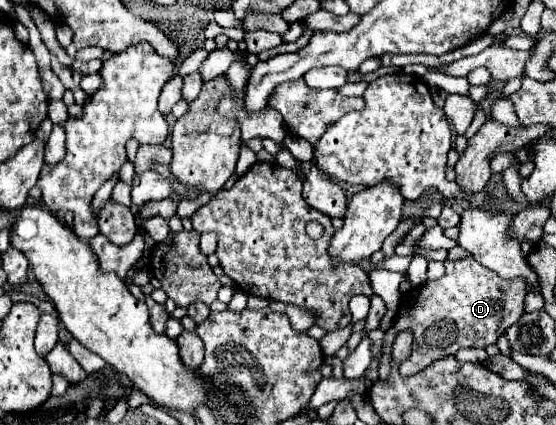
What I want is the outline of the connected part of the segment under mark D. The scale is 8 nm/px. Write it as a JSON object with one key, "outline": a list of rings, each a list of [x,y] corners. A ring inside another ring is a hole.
{"outline":[[[470,257],[460,259],[460,261],[444,261],[444,265],[446,265],[444,277],[440,277],[436,281],[428,281],[422,287],[410,289],[402,297],[396,323],[386,333],[384,353],[390,353],[396,331],[414,331],[414,349],[412,349],[410,357],[406,357],[400,363],[400,373],[404,377],[418,373],[420,367],[426,367],[436,359],[454,355],[462,347],[488,347],[490,343],[496,343],[496,339],[506,331],[506,327],[510,327],[510,323],[516,323],[520,319],[520,315],[524,313],[526,281],[522,281],[522,277],[520,279],[502,279],[498,273],[482,267],[478,261],[474,261]]]}

